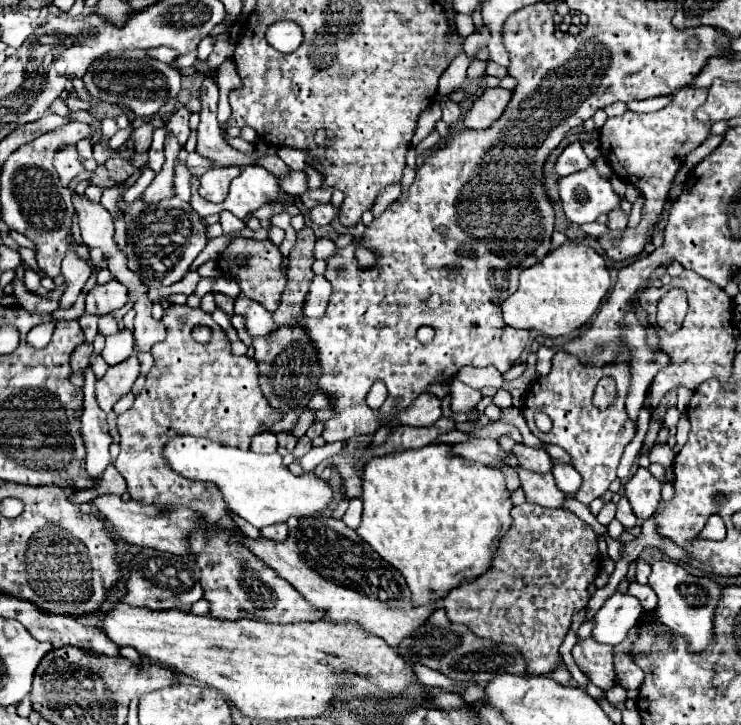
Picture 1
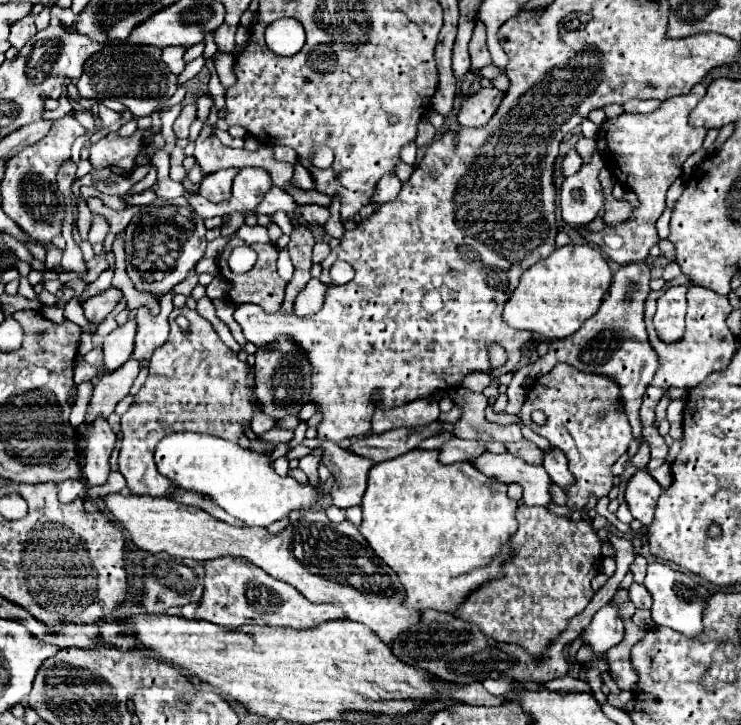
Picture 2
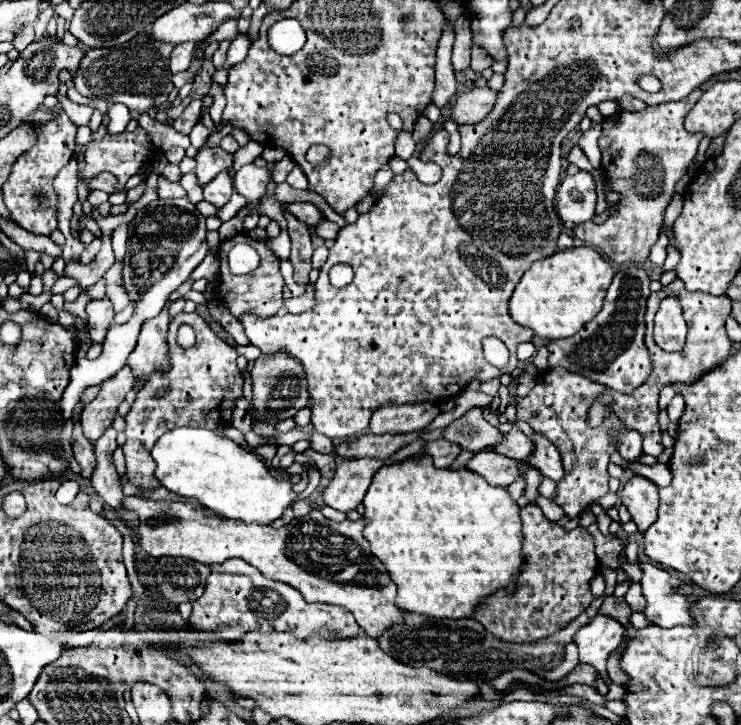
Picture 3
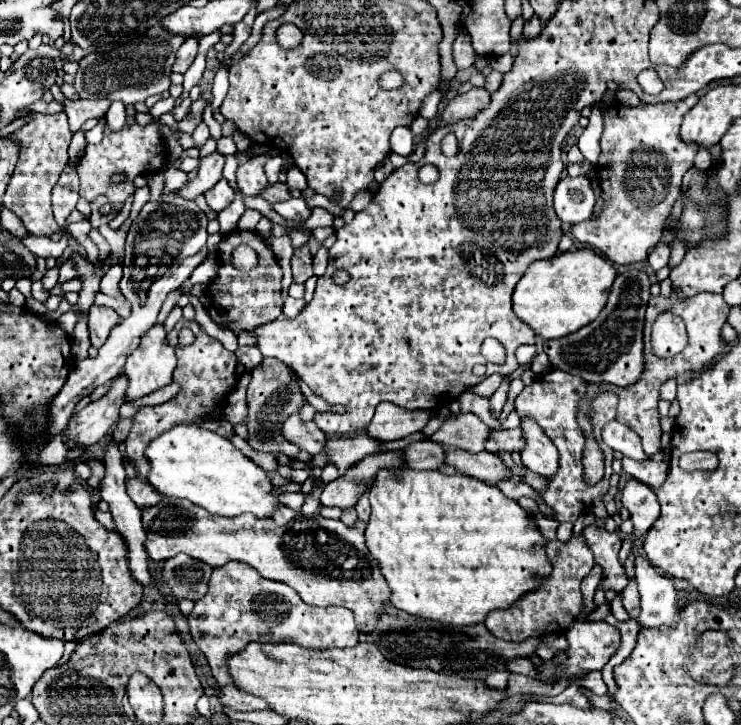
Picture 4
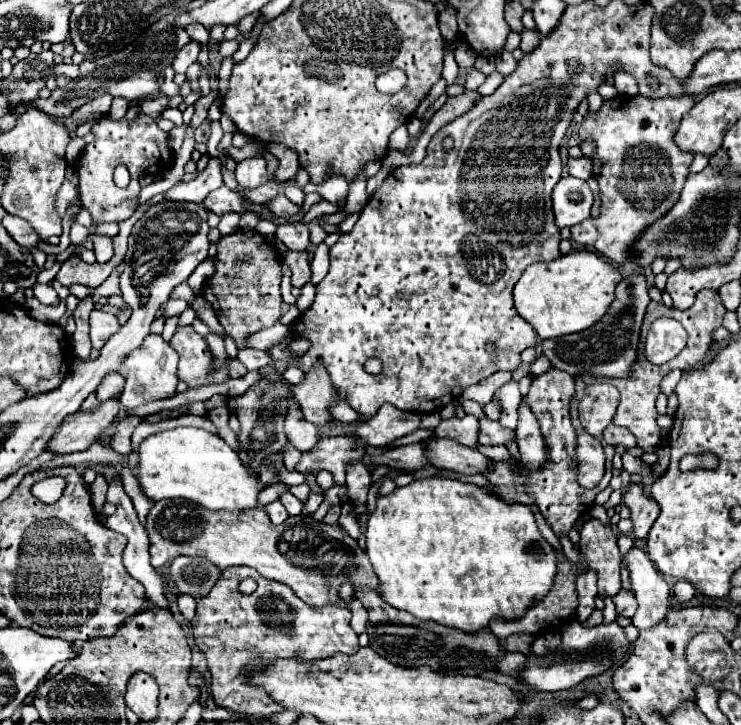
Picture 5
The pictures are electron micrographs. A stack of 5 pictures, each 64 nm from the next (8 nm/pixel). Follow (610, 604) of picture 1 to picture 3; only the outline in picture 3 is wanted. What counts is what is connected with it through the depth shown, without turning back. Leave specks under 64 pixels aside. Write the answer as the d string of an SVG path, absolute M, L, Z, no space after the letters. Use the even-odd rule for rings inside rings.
M596 614L590 624L582 626L580 632L574 634L574 642L580 648L580 662L594 666L606 678L606 660L612 650L616 650L622 642L624 626L606 614Z

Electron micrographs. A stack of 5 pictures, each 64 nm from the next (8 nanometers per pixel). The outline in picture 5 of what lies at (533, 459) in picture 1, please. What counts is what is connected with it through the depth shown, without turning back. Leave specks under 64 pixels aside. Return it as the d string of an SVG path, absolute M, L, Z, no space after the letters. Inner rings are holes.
M488 418L480 420L480 444L504 444L516 440L516 432L502 428L498 422L492 422Z

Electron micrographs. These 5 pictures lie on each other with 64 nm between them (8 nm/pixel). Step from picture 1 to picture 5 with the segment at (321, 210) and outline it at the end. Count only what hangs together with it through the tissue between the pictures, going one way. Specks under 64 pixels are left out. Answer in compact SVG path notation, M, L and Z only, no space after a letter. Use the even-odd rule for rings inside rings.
M280 194L280 196L276 196L274 200L266 202L266 206L268 206L276 216L280 216L280 218L290 218L290 216L296 216L296 214L302 212L302 206L290 202L284 194Z

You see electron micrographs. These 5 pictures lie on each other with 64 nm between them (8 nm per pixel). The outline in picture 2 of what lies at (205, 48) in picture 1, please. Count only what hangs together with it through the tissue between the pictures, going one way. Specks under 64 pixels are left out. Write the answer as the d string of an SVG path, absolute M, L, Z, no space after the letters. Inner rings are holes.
M202 55L186 64L184 70L178 76L178 85L181 86L184 82L194 78L204 66L205 58Z

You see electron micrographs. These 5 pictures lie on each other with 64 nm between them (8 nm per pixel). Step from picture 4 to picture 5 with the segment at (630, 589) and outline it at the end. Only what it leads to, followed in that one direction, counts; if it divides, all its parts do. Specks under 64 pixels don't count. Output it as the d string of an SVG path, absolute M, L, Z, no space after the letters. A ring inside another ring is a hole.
M620 590L612 600L616 604L616 610L622 616L628 616L628 618L634 616L634 612L636 612L636 596L632 596L632 590Z

